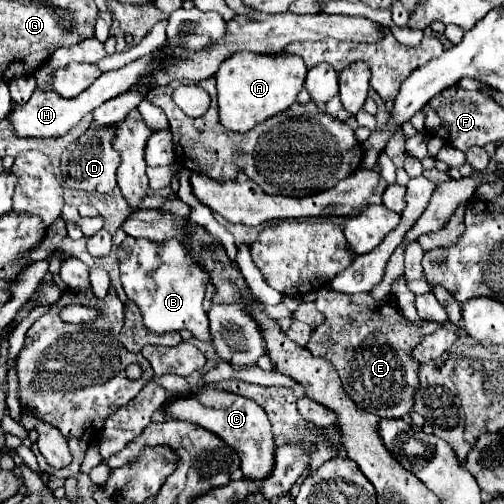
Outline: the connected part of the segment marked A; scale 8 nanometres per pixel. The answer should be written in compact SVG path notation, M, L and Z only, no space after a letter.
M241 51L229 57L225 65L221 65L221 73L217 73L217 95L219 95L219 115L221 123L229 131L245 133L253 129L257 123L273 117L289 109L297 101L297 93L303 87L307 67L301 57L291 53L277 55L261 55Z

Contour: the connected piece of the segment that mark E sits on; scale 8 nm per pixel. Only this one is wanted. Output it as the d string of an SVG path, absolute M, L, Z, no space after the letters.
M321 287L317 291L315 305L325 315L325 321L313 329L307 349L313 355L323 357L333 363L333 367L337 369L337 373L343 381L343 389L357 403L357 407L361 407L363 411L369 411L369 413L375 413L383 419L403 419L411 411L413 397L417 391L419 363L413 361L411 349L421 339L419 331L415 327L411 327L411 323L403 317L403 313L399 313L395 309L391 299L375 301L369 293L341 295L341 293L333 293L327 287Z

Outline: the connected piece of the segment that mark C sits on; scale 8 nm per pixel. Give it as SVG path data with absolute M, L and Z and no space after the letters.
M213 385L199 389L197 393L185 397L185 401L173 401L167 405L167 413L171 419L183 419L193 421L219 437L227 445L233 445L241 453L241 471L247 479L263 481L273 473L275 467L275 445L273 445L273 433L269 419L265 411L255 403L235 393L225 393Z

